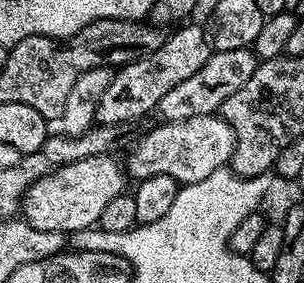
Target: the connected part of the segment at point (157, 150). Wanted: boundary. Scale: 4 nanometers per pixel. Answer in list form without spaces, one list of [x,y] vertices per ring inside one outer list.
[[[219,114],[203,115],[202,117],[186,117],[186,121],[174,121],[173,123],[161,122],[160,127],[153,129],[149,135],[140,139],[140,144],[129,153],[126,158],[126,171],[133,180],[139,181],[146,177],[165,175],[174,177],[180,184],[202,181],[202,177],[210,177],[219,167],[228,167],[234,153],[234,129]]]

